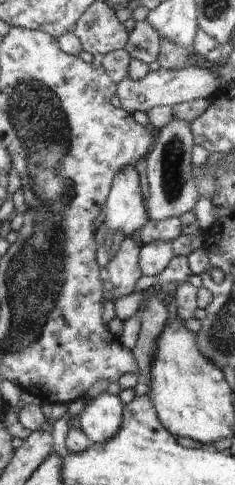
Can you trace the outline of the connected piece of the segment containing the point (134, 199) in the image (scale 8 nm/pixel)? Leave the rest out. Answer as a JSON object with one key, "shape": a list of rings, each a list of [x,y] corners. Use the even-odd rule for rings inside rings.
{"shape":[[[123,166],[123,170],[115,176],[111,195],[106,203],[104,223],[107,226],[107,237],[115,231],[122,232],[124,238],[131,237],[147,220],[138,172],[134,166]]]}

